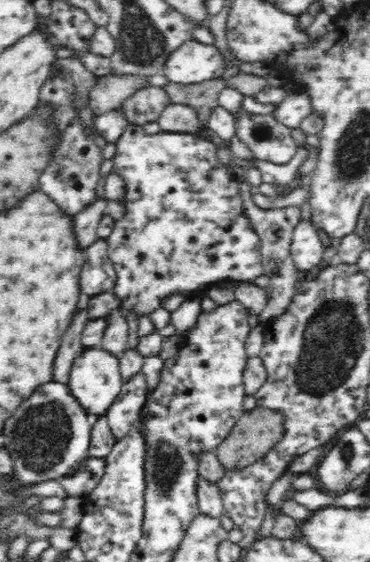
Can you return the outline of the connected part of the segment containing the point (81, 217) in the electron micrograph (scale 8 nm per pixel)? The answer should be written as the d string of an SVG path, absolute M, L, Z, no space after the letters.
M98 198L82 212L72 217L72 234L74 234L72 237L76 240L76 246L80 252L84 252L99 238L97 235L98 222L100 222L100 216L107 213L106 203L107 199Z

